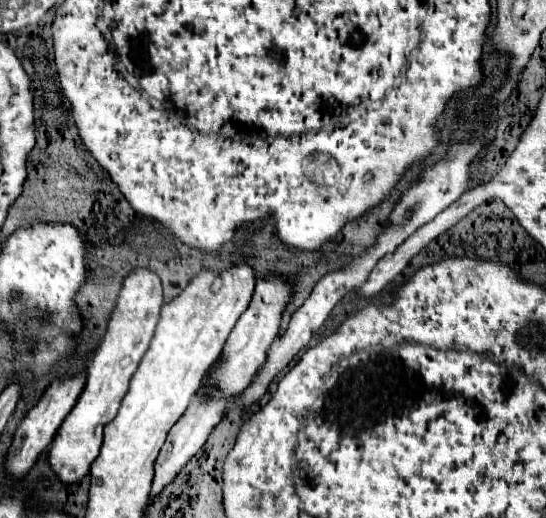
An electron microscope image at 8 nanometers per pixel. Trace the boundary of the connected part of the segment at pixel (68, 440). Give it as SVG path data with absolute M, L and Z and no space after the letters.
M133 268L133 272L129 272L123 280L117 304L107 322L107 332L95 350L91 366L87 368L85 390L69 416L63 420L49 450L49 464L65 484L79 482L87 476L93 460L97 458L103 442L103 428L117 416L121 400L129 390L129 380L153 338L161 306L163 292L159 276L149 268Z

